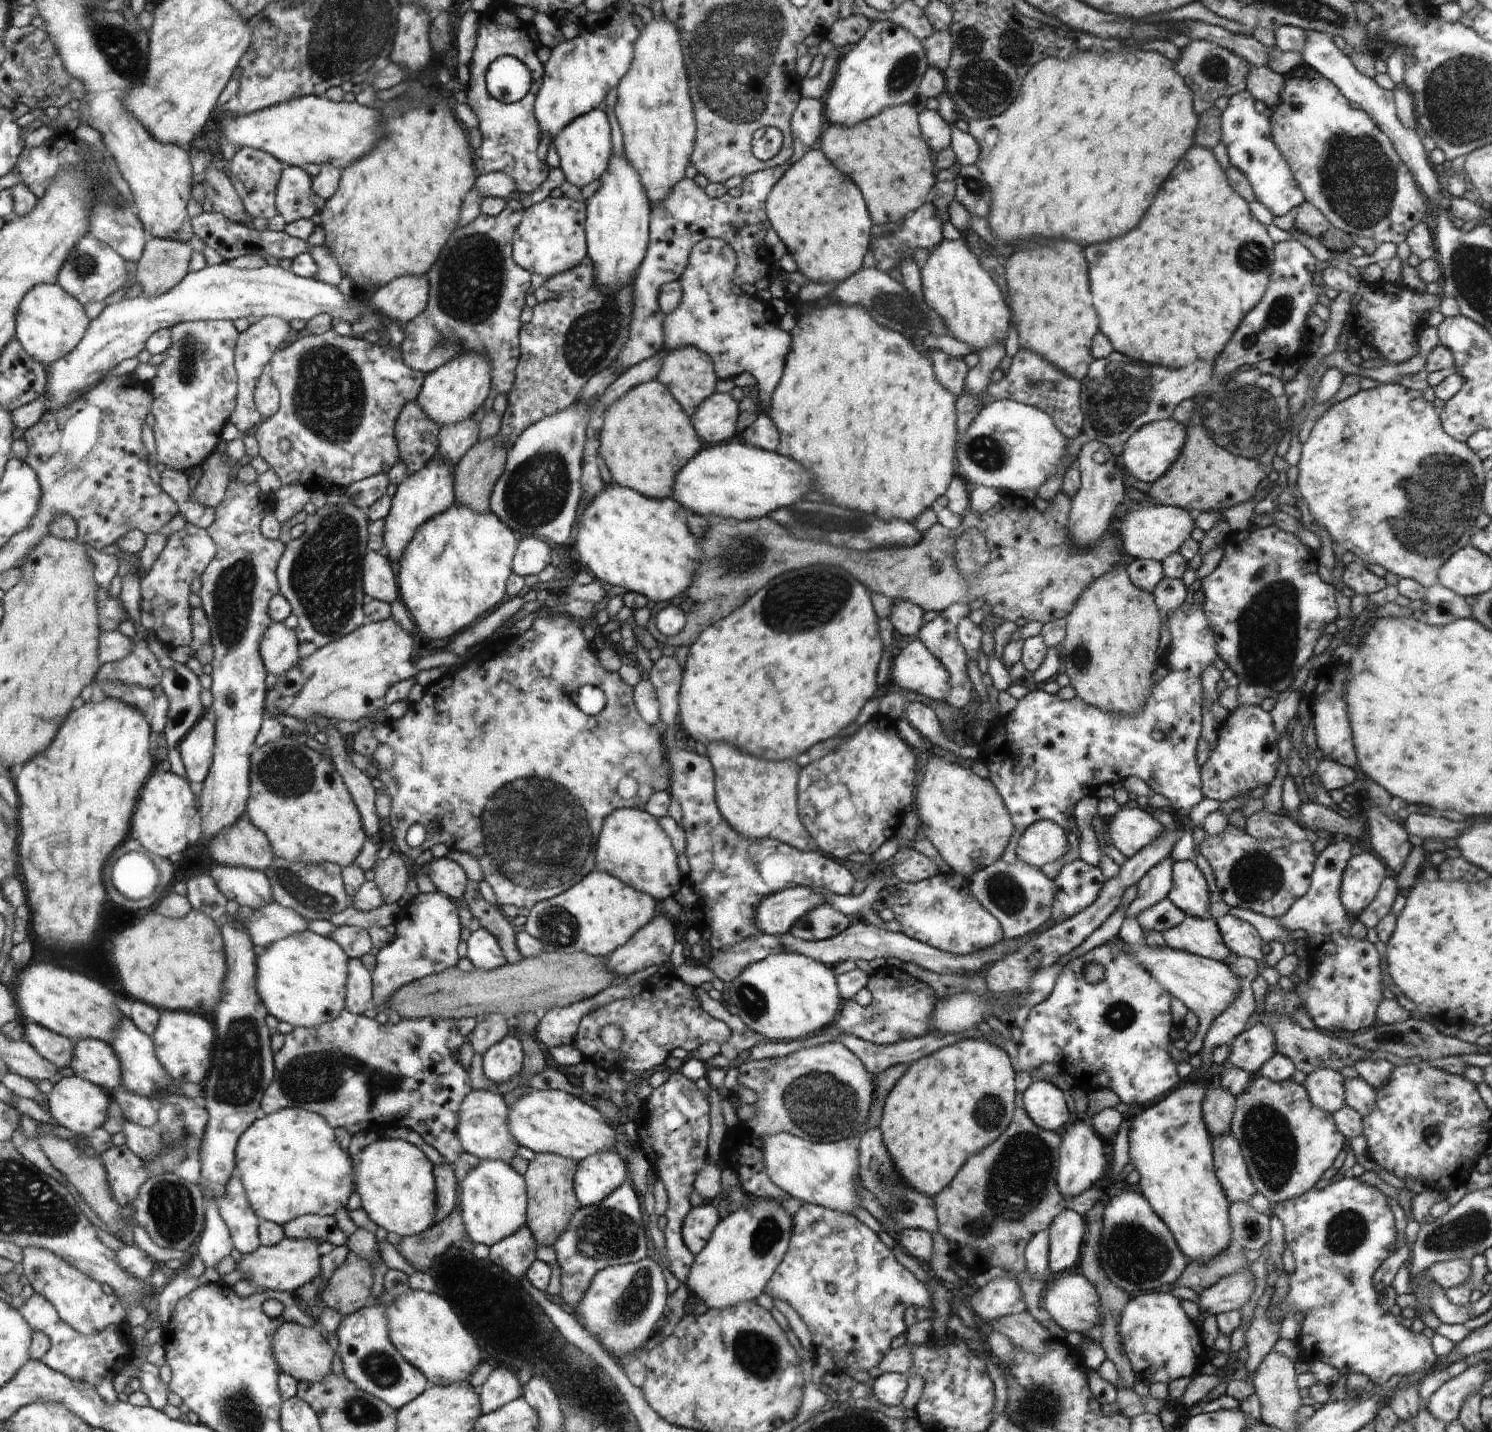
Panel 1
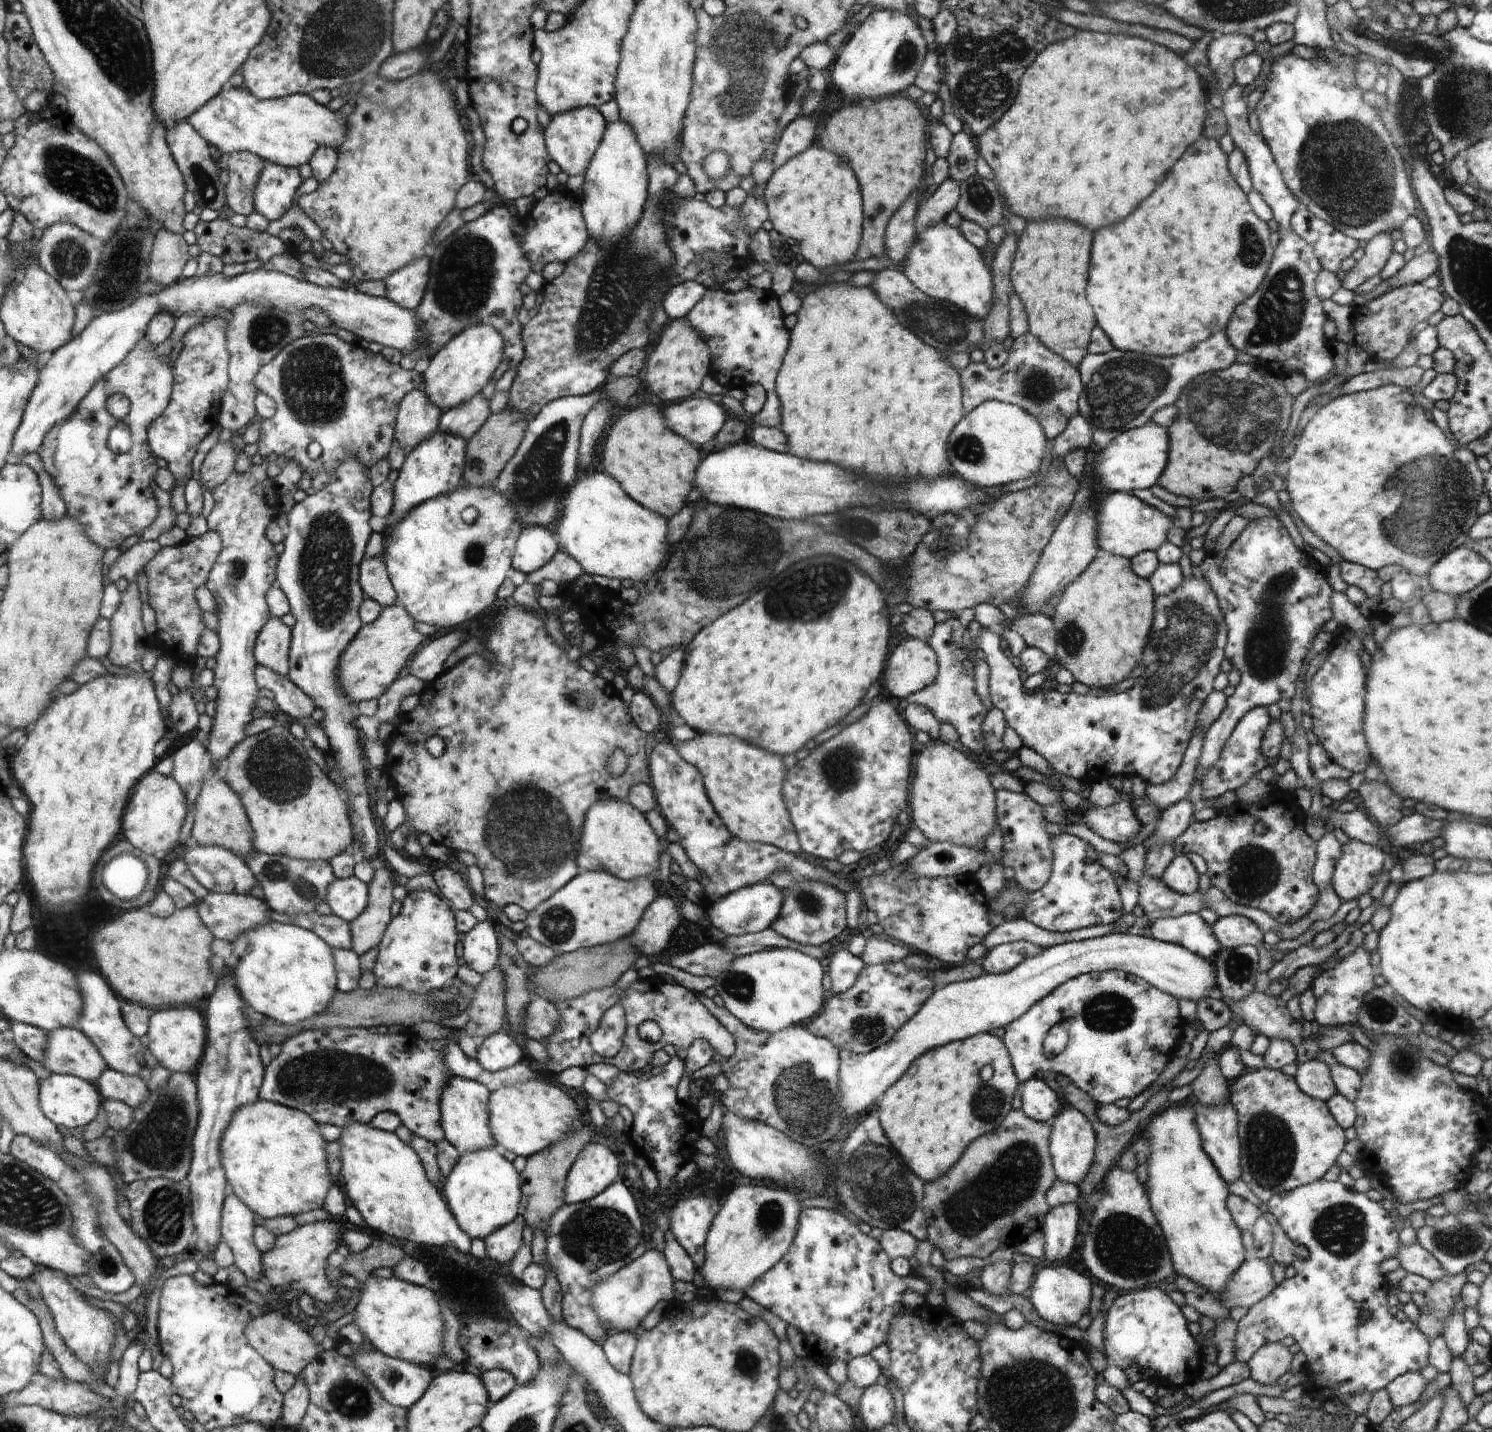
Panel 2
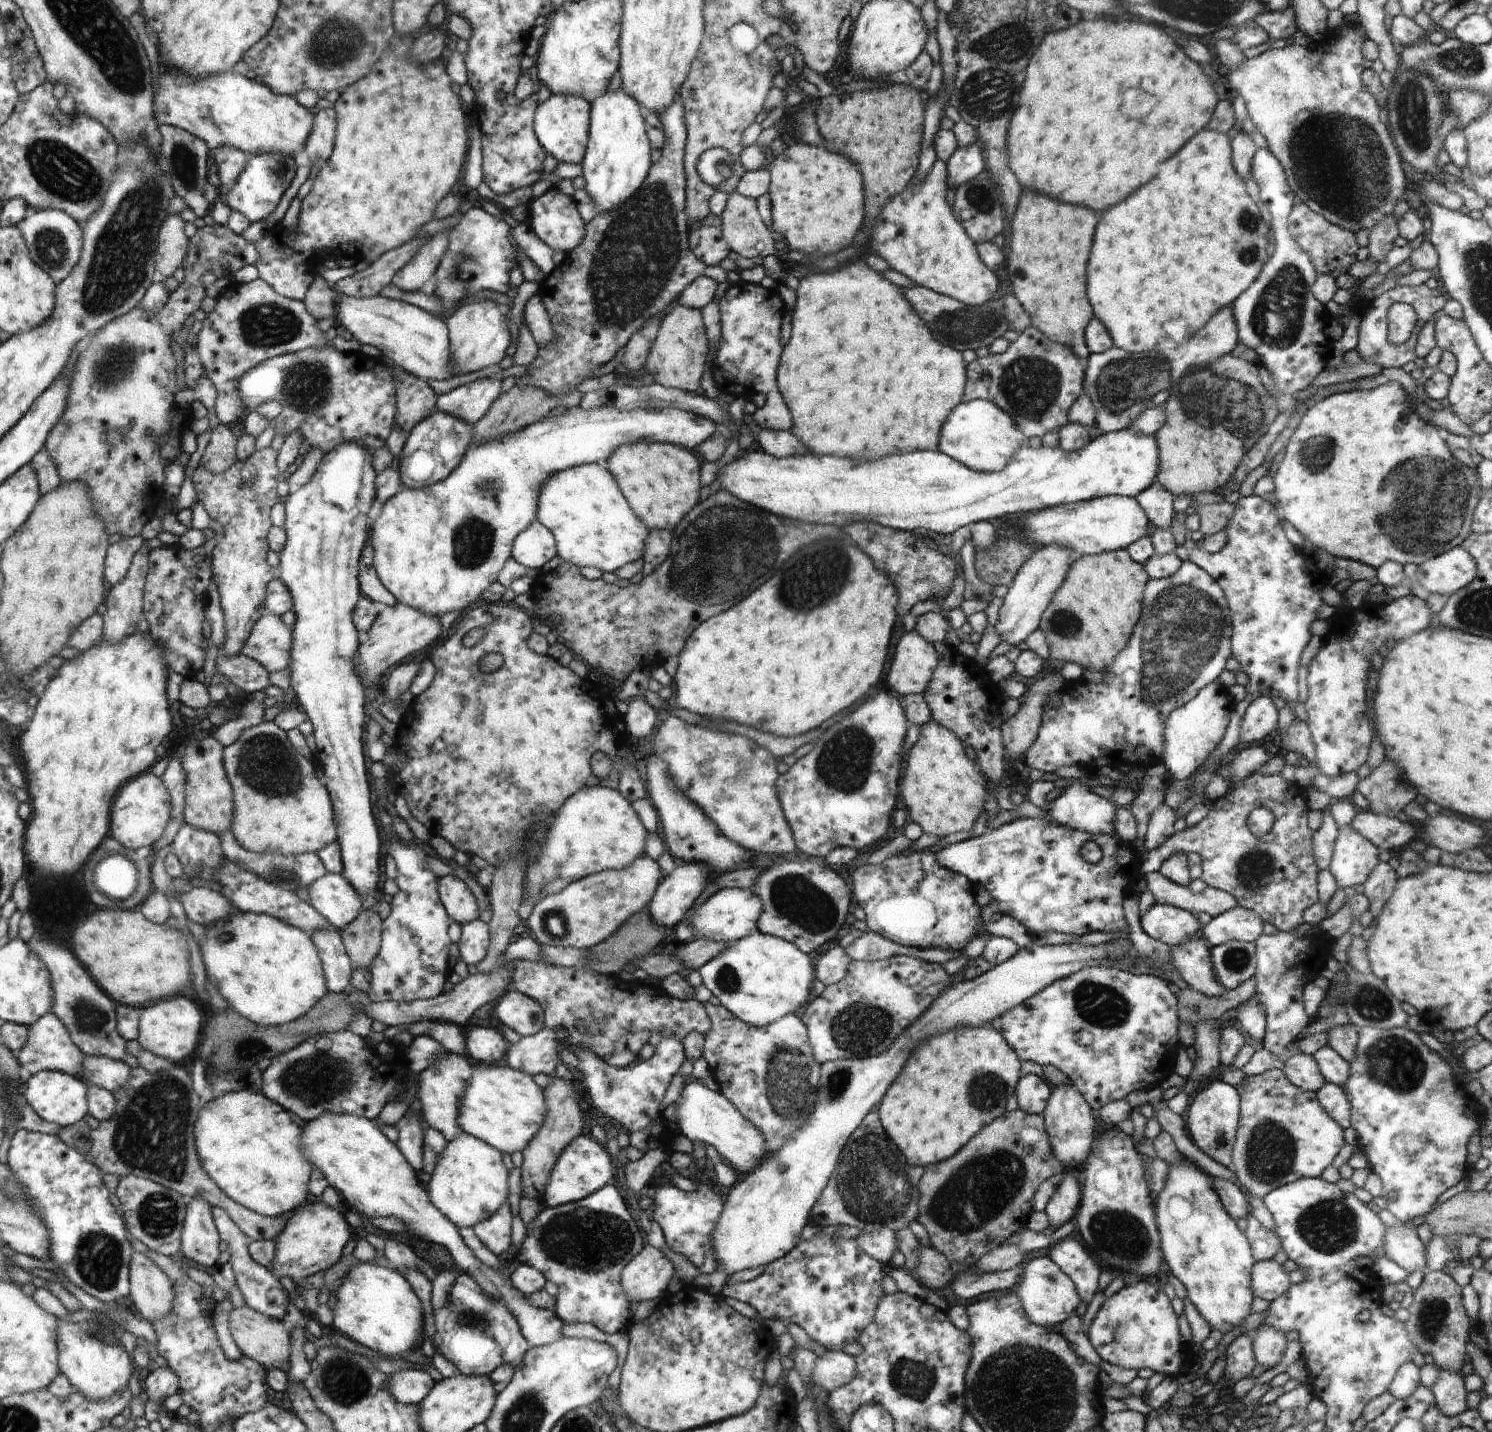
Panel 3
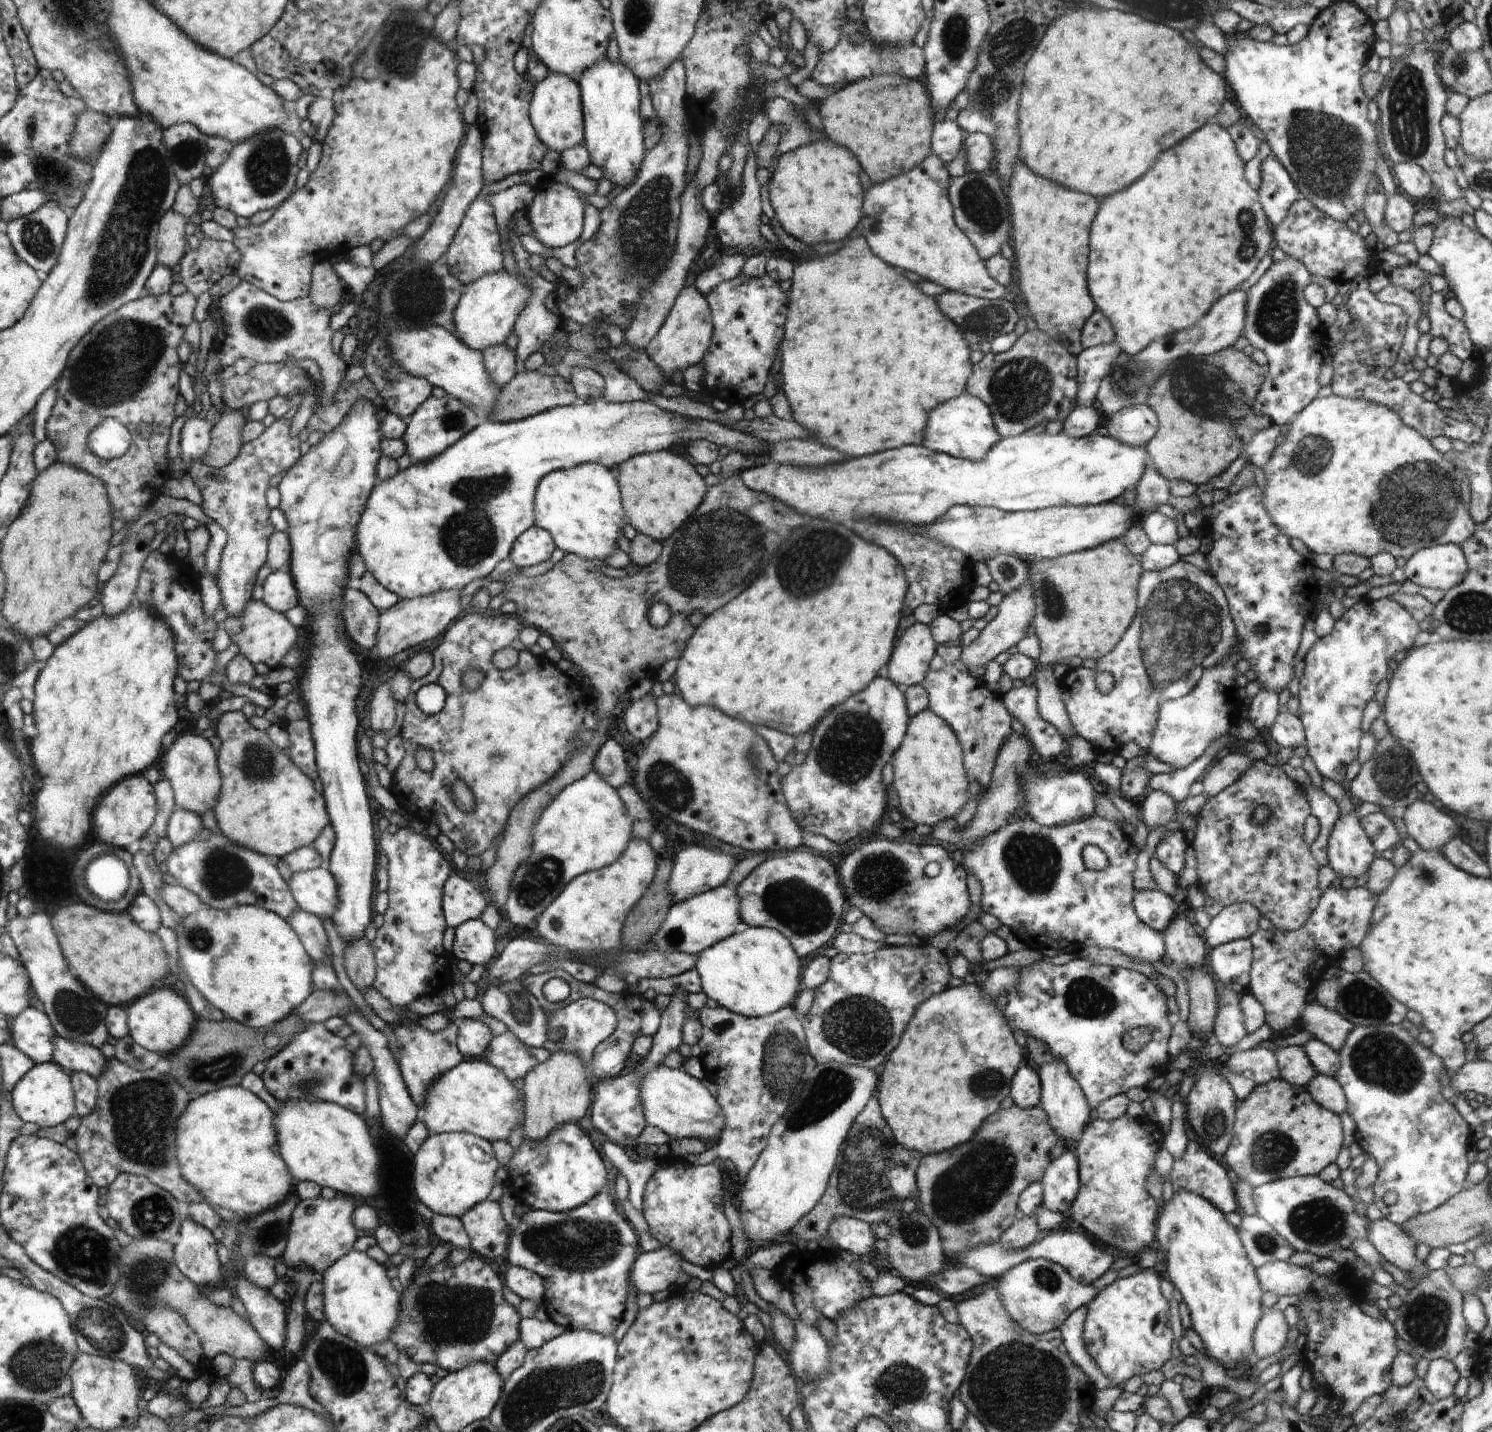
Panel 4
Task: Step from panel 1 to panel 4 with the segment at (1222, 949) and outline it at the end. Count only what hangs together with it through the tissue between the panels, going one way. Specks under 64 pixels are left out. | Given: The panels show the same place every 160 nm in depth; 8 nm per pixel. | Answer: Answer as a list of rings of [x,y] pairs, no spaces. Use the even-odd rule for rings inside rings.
[[[1136,889],[1133,908],[1140,922],[1162,934],[1178,912],[1178,899],[1164,894],[1159,889]]]

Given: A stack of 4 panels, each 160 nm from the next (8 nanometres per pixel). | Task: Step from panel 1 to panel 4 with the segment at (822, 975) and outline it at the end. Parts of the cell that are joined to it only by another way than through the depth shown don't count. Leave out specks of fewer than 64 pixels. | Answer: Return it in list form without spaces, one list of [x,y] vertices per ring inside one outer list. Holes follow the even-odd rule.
[[[744,926],[736,935],[720,940],[720,943],[700,952],[694,970],[700,976],[702,991],[708,998],[715,1000],[719,1007],[730,1009],[741,1016],[762,1017],[794,1004],[802,974],[798,956],[794,946],[782,933],[767,927]]]

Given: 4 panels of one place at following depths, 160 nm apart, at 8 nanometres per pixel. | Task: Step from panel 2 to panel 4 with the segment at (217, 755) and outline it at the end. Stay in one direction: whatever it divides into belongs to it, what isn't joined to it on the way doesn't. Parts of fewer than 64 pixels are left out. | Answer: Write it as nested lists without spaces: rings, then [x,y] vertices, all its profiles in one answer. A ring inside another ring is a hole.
[[[282,417],[276,418],[256,440],[244,442],[240,454],[227,467],[215,470],[201,460],[196,460],[192,462],[192,468],[186,471],[200,490],[203,498],[202,511],[227,535],[217,585],[229,616],[242,616],[242,610],[252,600],[252,582],[266,562],[268,541],[274,533],[274,526],[270,526],[268,520],[270,508],[262,492],[268,490],[268,480],[272,476],[276,476],[278,472],[286,472],[300,460],[301,437],[292,436],[290,421]]]

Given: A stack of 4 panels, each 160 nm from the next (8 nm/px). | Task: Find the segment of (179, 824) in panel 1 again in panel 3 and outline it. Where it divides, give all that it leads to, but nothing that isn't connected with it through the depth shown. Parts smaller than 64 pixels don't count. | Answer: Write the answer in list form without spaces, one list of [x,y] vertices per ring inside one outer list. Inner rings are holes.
[[[146,772],[132,780],[132,784],[128,784],[120,796],[116,796],[116,820],[112,820],[112,838],[132,850],[153,846],[170,822],[171,811],[171,796],[163,781],[152,772]]]

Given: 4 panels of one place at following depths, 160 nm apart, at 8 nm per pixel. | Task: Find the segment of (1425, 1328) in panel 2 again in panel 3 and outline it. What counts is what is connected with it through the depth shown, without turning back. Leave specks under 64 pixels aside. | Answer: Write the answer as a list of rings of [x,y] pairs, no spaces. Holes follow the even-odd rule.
[[[1428,1271],[1413,1294],[1414,1302],[1408,1308],[1410,1316],[1404,1323],[1408,1338],[1419,1352],[1432,1356],[1438,1369],[1461,1373],[1467,1359],[1466,1346],[1475,1329],[1464,1309],[1461,1287],[1451,1278],[1449,1271]]]

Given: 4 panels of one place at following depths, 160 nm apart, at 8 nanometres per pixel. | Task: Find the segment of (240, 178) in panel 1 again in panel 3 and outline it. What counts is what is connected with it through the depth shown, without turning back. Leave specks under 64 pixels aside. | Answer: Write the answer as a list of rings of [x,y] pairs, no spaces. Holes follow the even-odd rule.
[[[220,146],[212,153],[218,168],[218,176],[220,176],[220,197],[221,194],[226,194],[232,188],[232,184],[236,184],[240,172],[246,168],[250,156],[232,146]]]

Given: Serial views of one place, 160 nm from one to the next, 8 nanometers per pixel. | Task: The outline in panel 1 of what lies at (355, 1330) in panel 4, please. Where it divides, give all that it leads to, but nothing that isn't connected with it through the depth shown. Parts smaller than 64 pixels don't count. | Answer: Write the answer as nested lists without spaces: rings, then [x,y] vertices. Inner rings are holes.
[[[410,1290],[386,1308],[386,1318],[390,1330],[388,1338],[395,1344],[396,1350],[432,1384],[469,1383],[472,1372],[482,1362],[480,1346],[460,1324],[448,1302],[438,1294]]]

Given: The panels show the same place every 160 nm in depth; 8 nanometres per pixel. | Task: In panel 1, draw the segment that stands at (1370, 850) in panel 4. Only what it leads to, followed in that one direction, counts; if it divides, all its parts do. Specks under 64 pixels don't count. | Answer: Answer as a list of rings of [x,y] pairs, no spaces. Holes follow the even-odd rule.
[[[1363,851],[1350,856],[1342,874],[1340,902],[1348,913],[1360,915],[1377,896],[1382,880],[1390,872],[1381,858]]]

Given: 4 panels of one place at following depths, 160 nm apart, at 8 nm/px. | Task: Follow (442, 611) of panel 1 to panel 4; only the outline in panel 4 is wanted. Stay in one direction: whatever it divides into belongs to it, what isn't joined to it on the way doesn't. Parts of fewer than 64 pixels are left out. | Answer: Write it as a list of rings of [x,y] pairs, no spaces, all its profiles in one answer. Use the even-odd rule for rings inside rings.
[[[603,397],[593,399],[592,402],[579,402],[577,405],[568,407],[555,407],[520,421],[504,423],[488,419],[478,425],[475,431],[468,432],[468,435],[464,436],[463,439],[458,440],[451,447],[446,448],[440,456],[436,456],[436,458],[432,458],[428,462],[412,462],[408,468],[398,470],[398,474],[394,478],[384,480],[384,482],[378,481],[378,486],[371,493],[368,503],[364,506],[363,516],[360,516],[359,525],[356,528],[356,542],[358,542],[358,550],[360,550],[357,554],[362,558],[366,571],[370,572],[382,587],[396,594],[400,599],[428,596],[428,594],[434,594],[434,592],[440,592],[440,590],[462,591],[467,584],[470,584],[476,578],[487,578],[491,575],[500,563],[510,557],[510,552],[514,542],[516,542],[516,538],[522,532],[528,530],[528,528],[535,526],[536,488],[539,488],[540,480],[543,480],[544,476],[547,476],[550,472],[566,470],[566,468],[572,468],[572,466],[578,466],[578,464],[587,464],[588,462],[596,462],[596,464],[611,468],[626,463],[635,455],[672,450],[680,442],[686,442],[688,444],[692,440],[699,439],[708,440],[718,447],[728,447],[728,450],[743,453],[745,456],[747,454],[754,454],[754,452],[760,454],[760,451],[768,453],[771,445],[766,442],[767,445],[764,446],[764,442],[758,440],[756,436],[752,436],[748,432],[742,432],[742,430],[736,430],[736,428],[718,424],[718,422],[709,422],[702,419],[688,420],[688,418],[683,418],[683,416],[677,413],[660,410],[660,408],[651,402],[633,401],[630,403],[614,403],[606,401]]]

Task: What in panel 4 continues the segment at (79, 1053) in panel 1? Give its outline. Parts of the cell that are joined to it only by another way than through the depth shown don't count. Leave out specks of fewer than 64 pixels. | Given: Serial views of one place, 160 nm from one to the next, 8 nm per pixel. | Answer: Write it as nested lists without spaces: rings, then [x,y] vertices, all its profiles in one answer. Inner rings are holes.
[[[34,1006],[28,1008],[16,1016],[12,1031],[15,1045],[36,1065],[54,1061],[57,1031],[45,1011]]]

